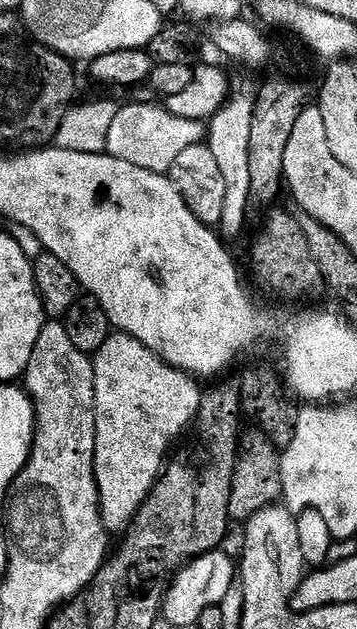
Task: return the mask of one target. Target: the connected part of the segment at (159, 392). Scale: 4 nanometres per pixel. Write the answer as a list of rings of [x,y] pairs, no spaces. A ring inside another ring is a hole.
[[[110,333],[102,347],[92,356],[92,360],[93,372],[95,373],[95,461],[93,462],[93,468],[95,469],[95,481],[97,482],[97,504],[101,507],[101,520],[106,532],[110,536],[114,535],[114,537],[117,537],[129,528],[129,523],[135,517],[135,513],[141,508],[145,499],[149,498],[150,493],[153,491],[153,486],[156,485],[158,479],[161,478],[166,470],[167,460],[170,458],[170,456],[168,457],[169,450],[172,449],[173,442],[188,427],[190,430],[191,424],[196,420],[197,410],[201,408],[203,387],[194,376],[187,374],[185,371],[178,371],[176,367],[169,366],[158,355],[151,354],[142,343],[135,341],[135,337],[130,335]]]

